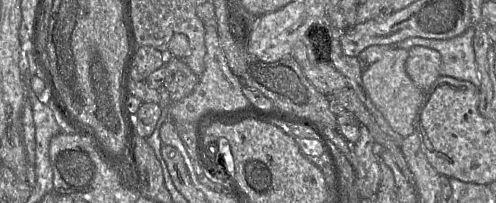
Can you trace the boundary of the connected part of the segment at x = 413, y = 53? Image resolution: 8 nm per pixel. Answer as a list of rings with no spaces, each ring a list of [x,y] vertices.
[[[413,46],[408,52],[406,72],[413,83],[426,92],[440,76],[441,55],[424,46]]]

